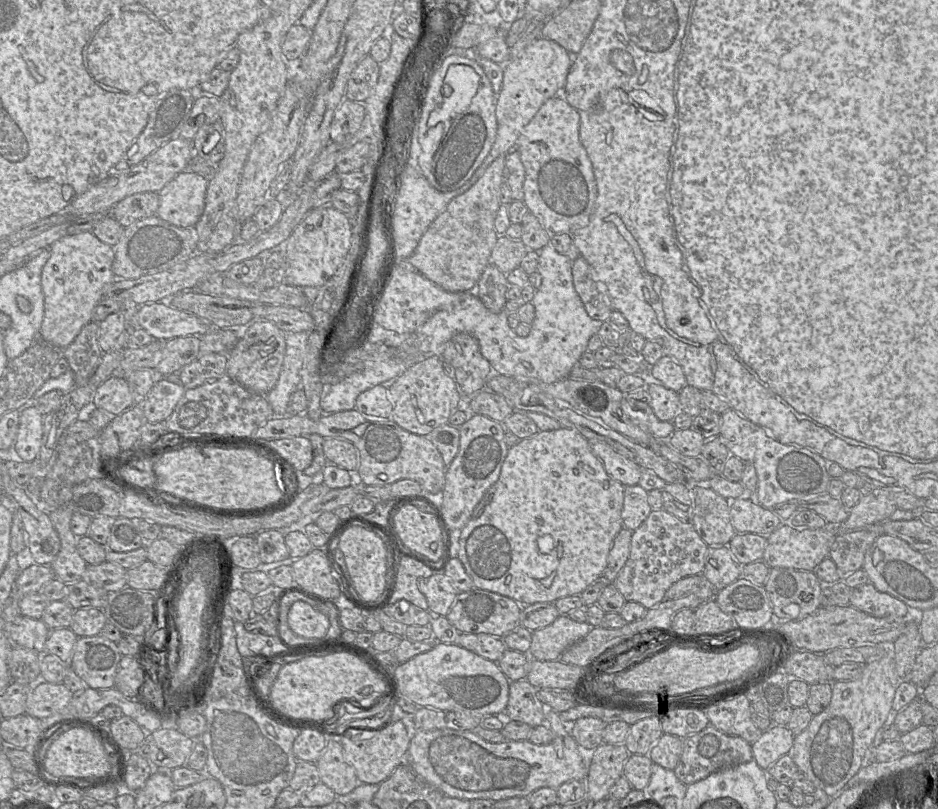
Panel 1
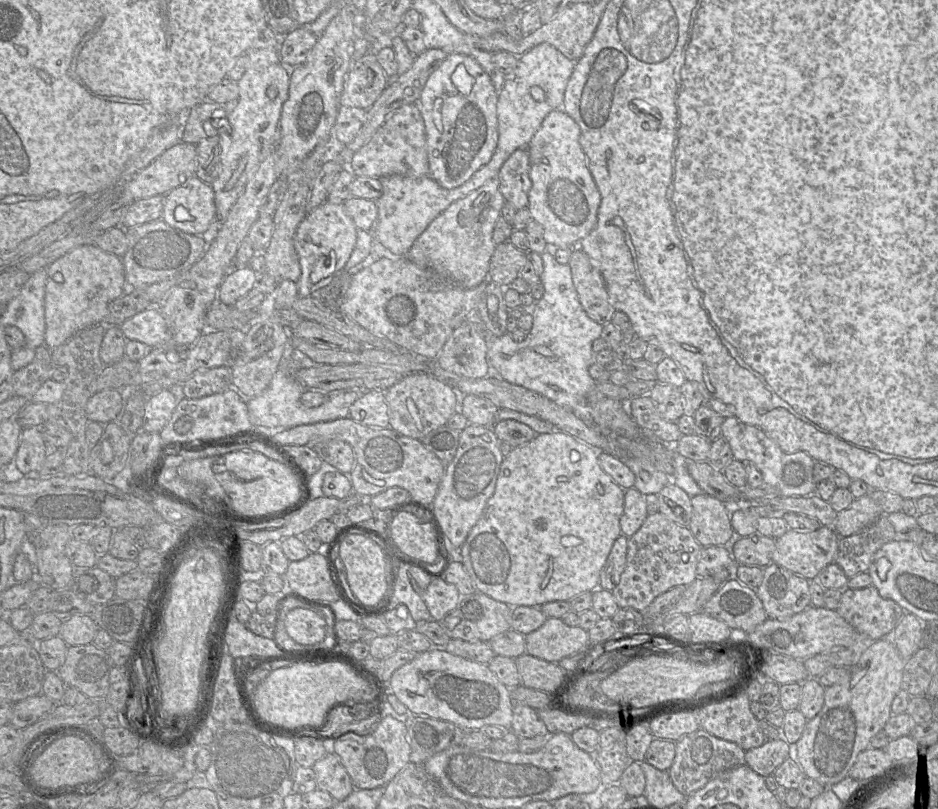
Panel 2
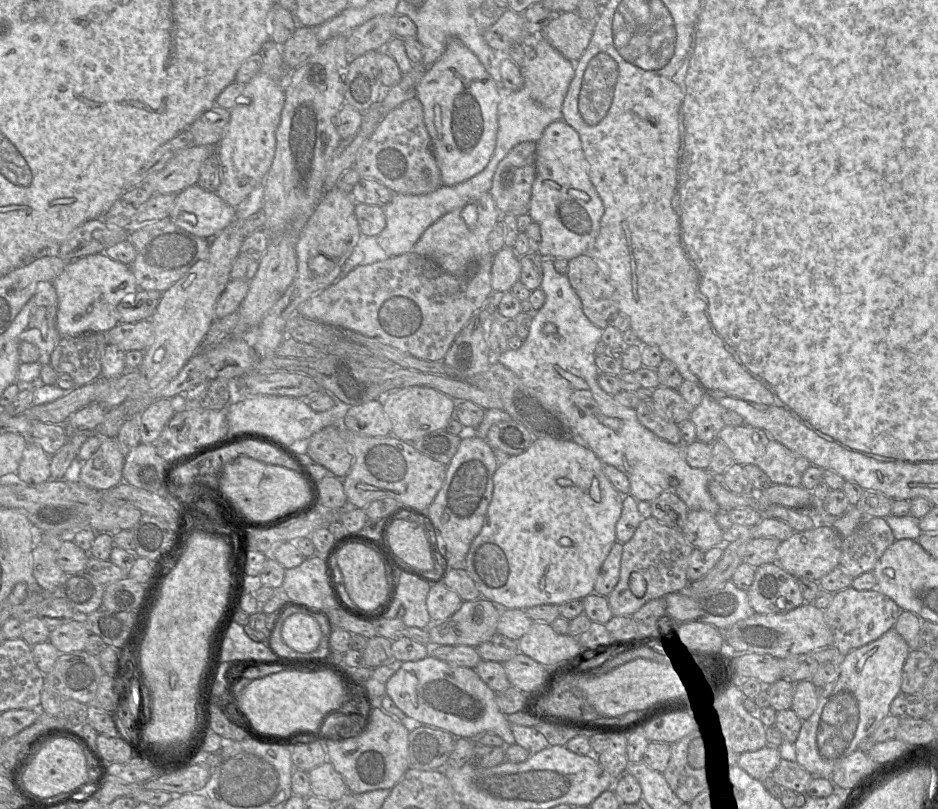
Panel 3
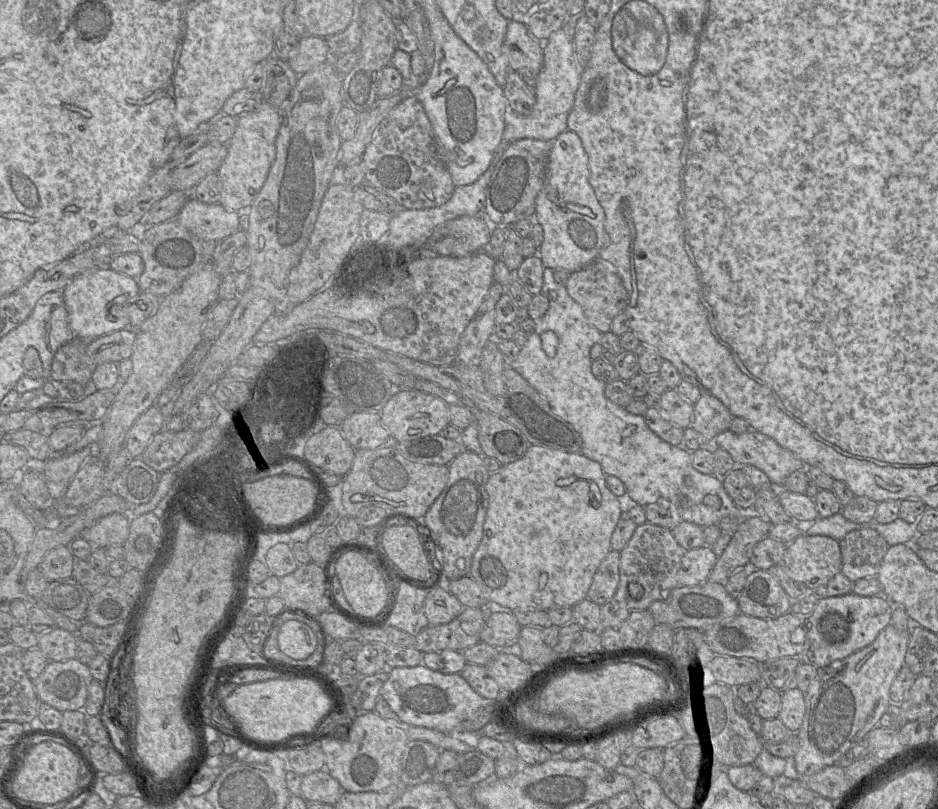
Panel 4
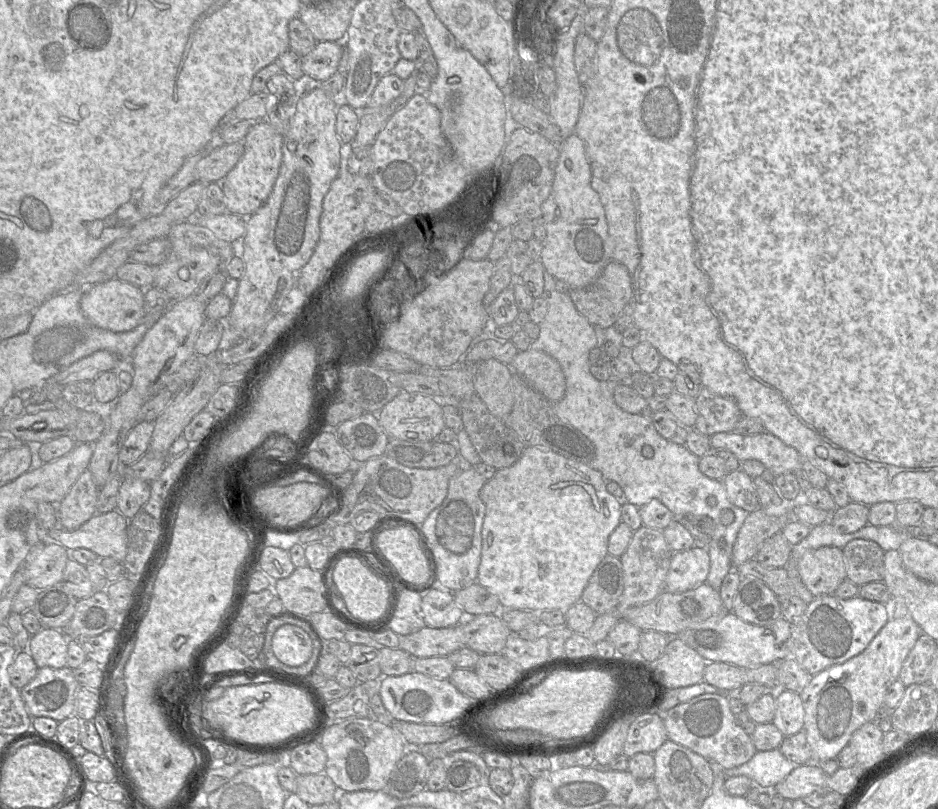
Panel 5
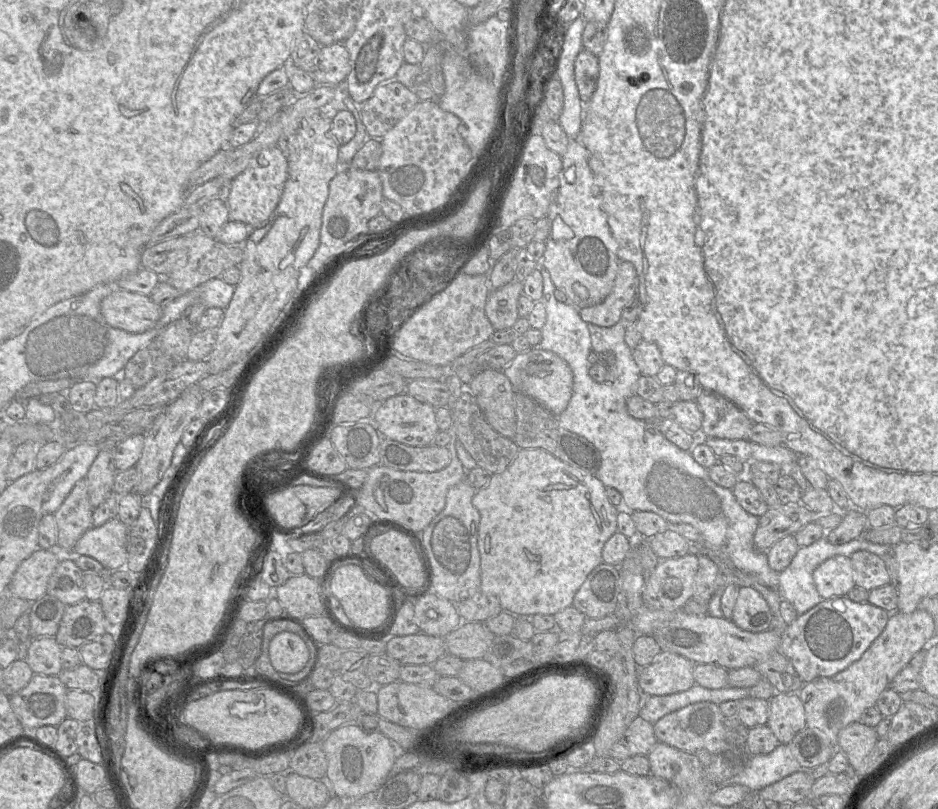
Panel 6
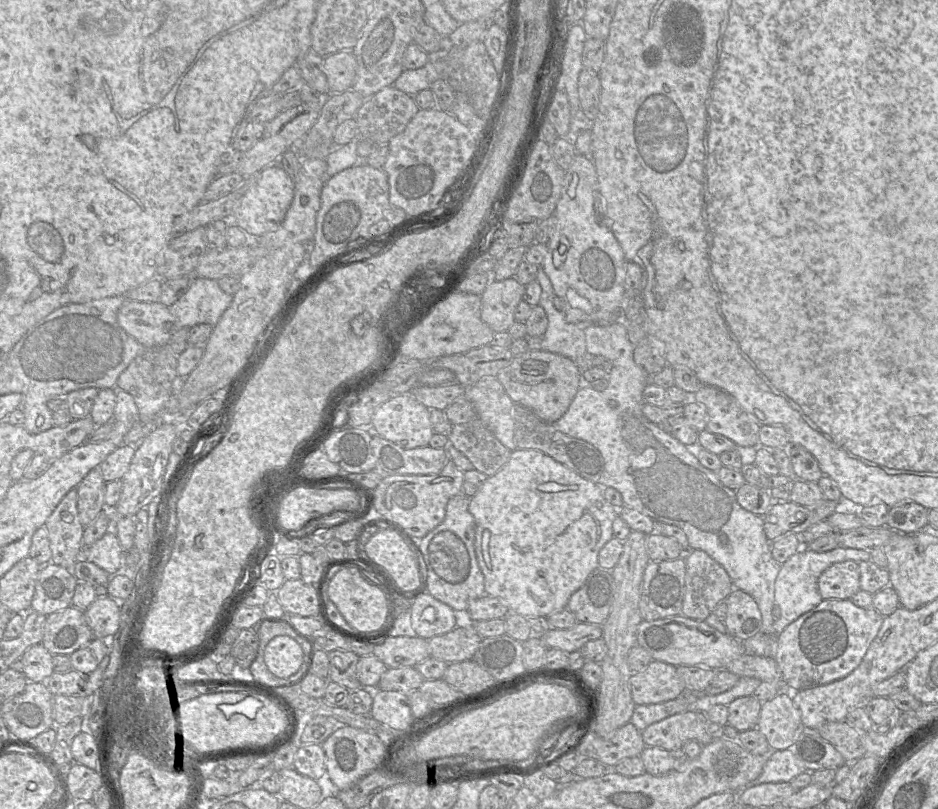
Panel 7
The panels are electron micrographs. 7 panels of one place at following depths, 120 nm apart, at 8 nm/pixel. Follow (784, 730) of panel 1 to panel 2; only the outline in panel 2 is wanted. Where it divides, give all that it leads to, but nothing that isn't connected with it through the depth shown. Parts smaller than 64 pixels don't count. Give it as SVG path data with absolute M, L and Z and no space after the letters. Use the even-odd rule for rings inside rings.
M783 737L767 740L762 746L745 753L746 765L763 777L772 775L788 757L789 743Z

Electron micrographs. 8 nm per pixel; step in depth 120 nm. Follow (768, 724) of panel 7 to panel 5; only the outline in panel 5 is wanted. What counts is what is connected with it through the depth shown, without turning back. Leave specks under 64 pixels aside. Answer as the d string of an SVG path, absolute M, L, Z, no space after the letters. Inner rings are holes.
M780 689L775 697L775 715L772 723L784 736L791 736L803 729L805 711L800 694Z

